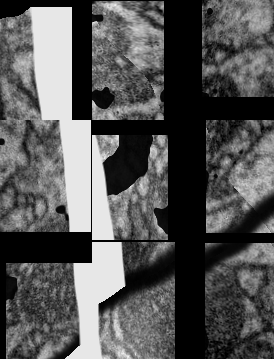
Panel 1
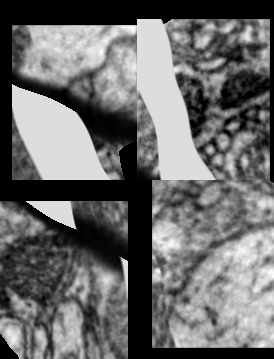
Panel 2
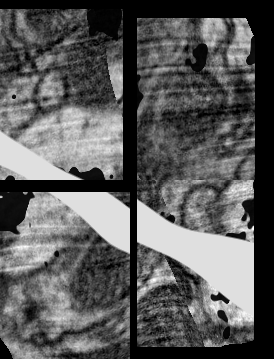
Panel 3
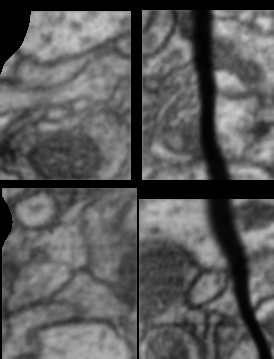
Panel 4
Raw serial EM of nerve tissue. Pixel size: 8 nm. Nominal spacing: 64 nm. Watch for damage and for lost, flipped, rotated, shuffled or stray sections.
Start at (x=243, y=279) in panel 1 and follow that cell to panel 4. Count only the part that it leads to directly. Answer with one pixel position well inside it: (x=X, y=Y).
(x=205, y=287)

